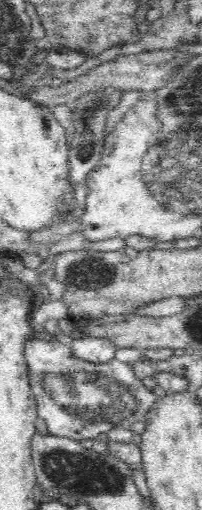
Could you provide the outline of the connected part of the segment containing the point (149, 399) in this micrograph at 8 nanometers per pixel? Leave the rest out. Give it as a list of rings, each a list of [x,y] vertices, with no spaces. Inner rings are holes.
[[[35,338],[28,343],[26,359],[37,403],[35,426],[38,432],[66,436],[79,442],[94,439],[113,427],[142,435],[146,412],[157,396],[136,378],[128,363],[116,359],[108,363],[92,363],[76,355],[72,343],[61,338]]]

